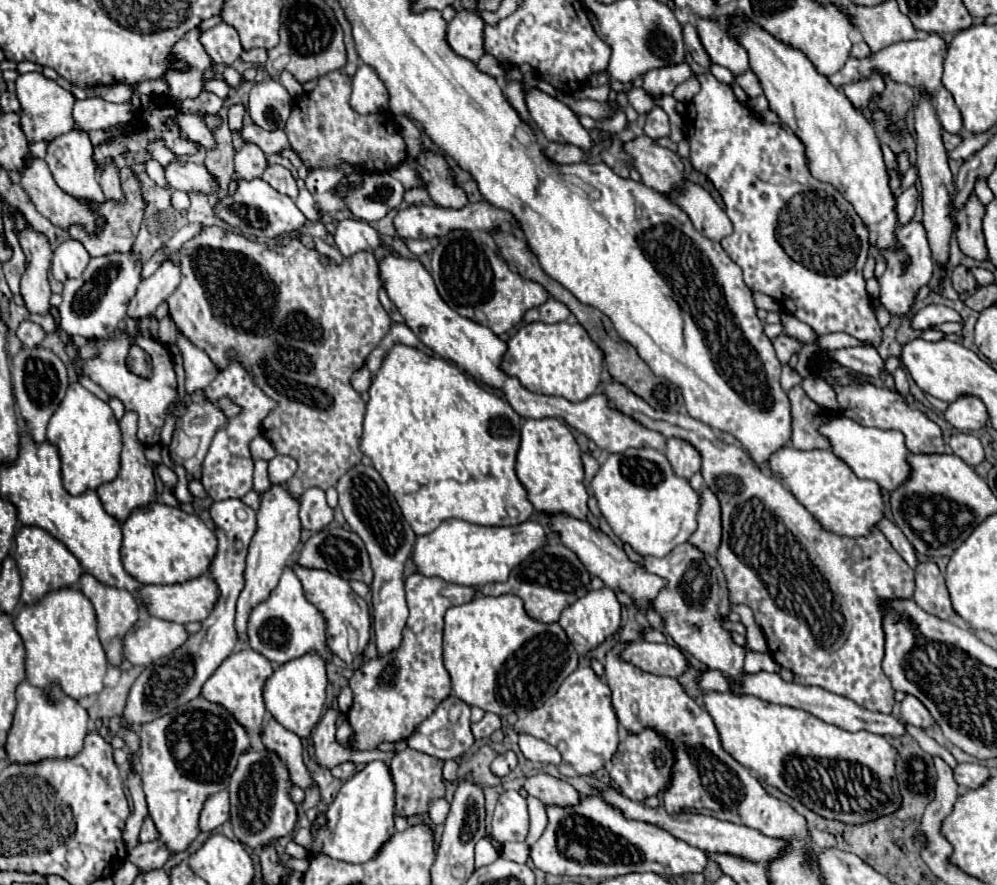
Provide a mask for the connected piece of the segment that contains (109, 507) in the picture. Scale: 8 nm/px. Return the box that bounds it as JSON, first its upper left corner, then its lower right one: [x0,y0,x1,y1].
[97,411,157,521]

